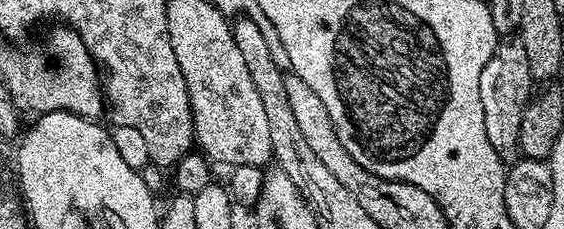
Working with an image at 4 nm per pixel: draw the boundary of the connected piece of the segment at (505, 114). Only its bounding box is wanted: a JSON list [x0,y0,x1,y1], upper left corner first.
[480,38,535,162]

